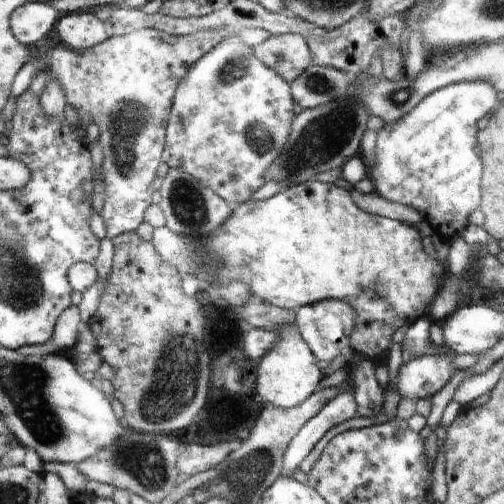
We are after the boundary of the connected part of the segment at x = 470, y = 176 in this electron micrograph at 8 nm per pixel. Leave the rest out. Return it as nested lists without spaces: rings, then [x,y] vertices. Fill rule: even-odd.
[[[474,80],[474,82],[458,82],[450,84],[444,88],[432,91],[422,102],[418,102],[414,106],[414,110],[410,110],[408,114],[403,114],[400,120],[396,120],[394,124],[388,124],[386,128],[382,127],[377,133],[376,146],[374,146],[374,160],[372,165],[369,165],[367,177],[372,181],[374,191],[382,195],[382,198],[390,200],[395,203],[400,203],[410,208],[414,208],[423,220],[426,220],[432,227],[434,234],[439,238],[446,240],[449,244],[462,235],[469,223],[470,214],[480,206],[480,172],[482,172],[482,162],[480,162],[480,155],[477,149],[477,132],[476,122],[480,118],[489,117],[494,111],[494,104],[496,104],[496,86],[488,80]]]

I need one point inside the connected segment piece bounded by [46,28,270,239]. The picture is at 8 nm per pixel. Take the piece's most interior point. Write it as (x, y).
(125, 84)

